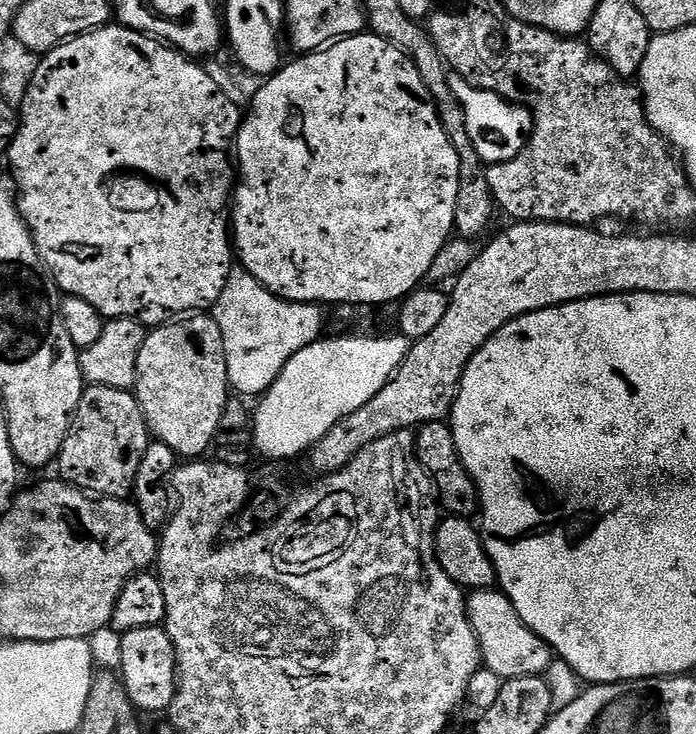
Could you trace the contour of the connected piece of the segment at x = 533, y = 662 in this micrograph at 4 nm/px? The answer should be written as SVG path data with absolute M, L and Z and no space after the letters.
M476 590L467 597L468 616L480 642L480 655L485 669L489 668L501 681L523 676L544 676L554 659L552 648L514 610L510 598L499 590Z

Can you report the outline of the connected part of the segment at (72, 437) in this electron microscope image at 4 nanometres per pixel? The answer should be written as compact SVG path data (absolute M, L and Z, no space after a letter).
M110 386L85 387L72 415L72 424L68 427L68 437L58 457L59 475L73 488L81 489L100 498L124 498L133 491L138 474L138 466L146 454L150 443L148 423L131 391L114 390Z

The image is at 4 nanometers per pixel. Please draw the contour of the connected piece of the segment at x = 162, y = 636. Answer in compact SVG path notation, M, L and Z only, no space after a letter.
M163 627L139 628L123 633L120 640L119 675L130 694L130 702L141 713L167 713L176 693L176 650Z

